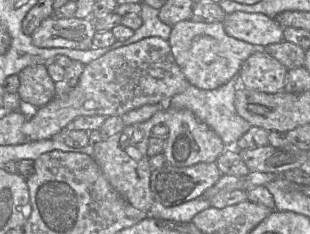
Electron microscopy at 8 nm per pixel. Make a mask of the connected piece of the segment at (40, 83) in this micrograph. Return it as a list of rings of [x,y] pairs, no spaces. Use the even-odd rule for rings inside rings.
[[[44,64],[27,66],[18,74],[18,95],[31,108],[41,108],[57,96],[57,83],[50,77]]]

